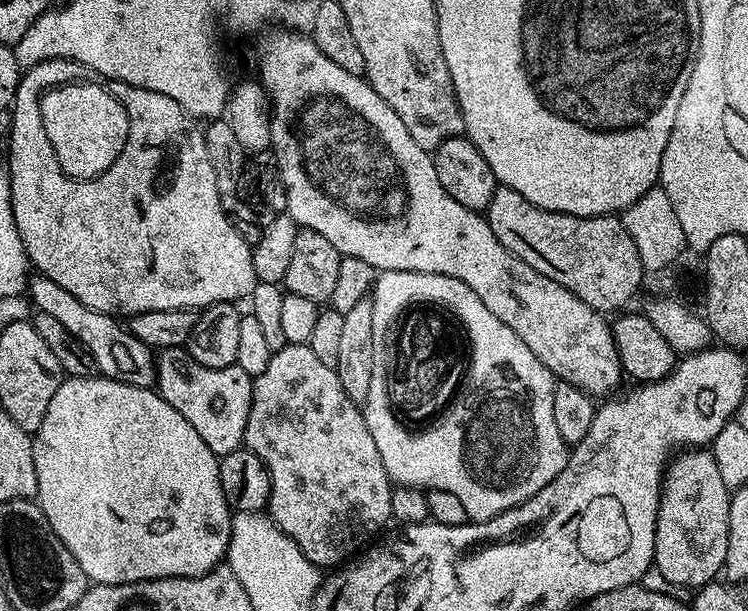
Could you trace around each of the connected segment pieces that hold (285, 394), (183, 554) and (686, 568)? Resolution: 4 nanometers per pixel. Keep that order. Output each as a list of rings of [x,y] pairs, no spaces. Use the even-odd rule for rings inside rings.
[[[285,344],[282,350],[278,350],[272,354],[270,358],[270,366],[266,366],[266,370],[262,370],[262,374],[258,374],[252,381],[252,401],[250,402],[250,418],[246,418],[246,434],[244,435],[243,447],[250,449],[254,454],[258,454],[258,458],[262,458],[262,462],[266,466],[266,470],[270,474],[270,498],[268,499],[267,515],[273,522],[298,546],[298,550],[302,550],[302,554],[306,554],[306,558],[315,564],[321,570],[332,570],[337,566],[343,565],[345,562],[351,561],[365,546],[371,545],[385,531],[383,530],[392,520],[392,511],[390,510],[390,498],[392,497],[392,489],[394,487],[391,480],[386,474],[386,466],[382,466],[382,454],[378,454],[378,446],[374,446],[374,437],[371,436],[370,430],[364,421],[364,413],[361,405],[356,404],[350,398],[346,398],[346,390],[342,390],[342,382],[338,382],[338,374],[335,368],[326,366],[314,355],[314,350],[310,350],[308,344]]]
[[[68,376],[58,386],[54,398],[50,402],[50,410],[46,410],[46,418],[40,429],[34,434],[32,441],[34,450],[34,470],[38,474],[38,490],[35,499],[40,505],[42,514],[46,514],[46,522],[58,534],[62,546],[74,554],[74,562],[82,566],[92,584],[137,584],[143,580],[161,580],[162,578],[194,578],[201,576],[216,567],[229,555],[232,543],[232,517],[226,498],[222,494],[222,482],[218,482],[217,456],[210,446],[202,442],[198,430],[161,398],[160,393],[152,388],[130,386],[126,382],[108,380],[105,376]]]
[[[684,450],[669,463],[664,474],[664,487],[660,489],[660,509],[656,523],[655,571],[677,589],[695,590],[713,583],[721,575],[728,549],[730,534],[730,489],[722,480],[718,463],[711,451]]]

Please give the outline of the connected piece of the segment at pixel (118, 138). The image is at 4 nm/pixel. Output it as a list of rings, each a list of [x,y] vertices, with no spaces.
[[[75,80],[55,85],[40,97],[43,130],[54,148],[56,162],[72,180],[92,180],[118,159],[129,136],[129,116],[103,85]]]

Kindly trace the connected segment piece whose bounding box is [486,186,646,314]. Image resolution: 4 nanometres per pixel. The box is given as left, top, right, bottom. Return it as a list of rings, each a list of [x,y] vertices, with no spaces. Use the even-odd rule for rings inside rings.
[[[497,187],[486,219],[494,238],[506,246],[526,266],[534,266],[538,274],[554,278],[558,286],[570,290],[586,306],[601,314],[615,313],[629,307],[640,283],[646,279],[642,258],[638,258],[638,246],[626,230],[623,219],[610,216],[571,216],[561,212],[547,212],[534,202],[526,202],[518,190]],[[615,308],[620,308],[616,309]]]

